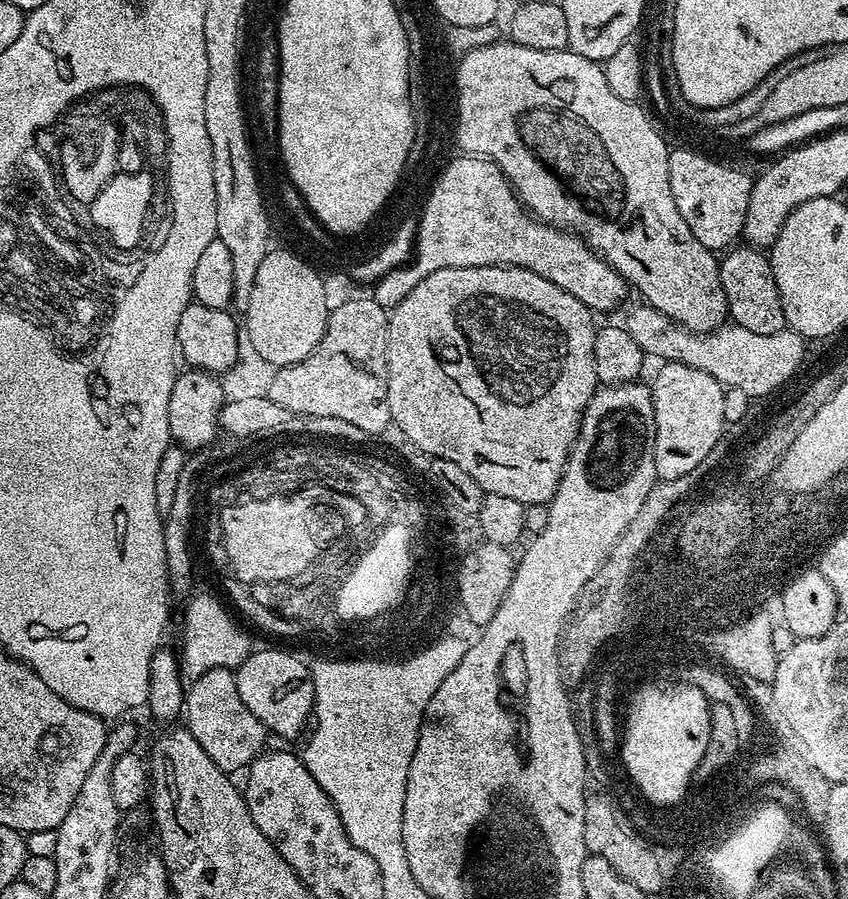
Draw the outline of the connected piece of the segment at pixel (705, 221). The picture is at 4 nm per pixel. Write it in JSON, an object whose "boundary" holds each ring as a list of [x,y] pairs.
{"boundary":[[[673,147],[668,154],[668,165],[670,190],[674,193],[678,214],[682,214],[686,226],[690,226],[690,234],[694,234],[694,238],[698,238],[702,246],[713,250],[735,245],[744,230],[753,177],[747,176],[740,168],[719,164],[718,161],[711,160],[700,152],[691,152],[688,148]]]}

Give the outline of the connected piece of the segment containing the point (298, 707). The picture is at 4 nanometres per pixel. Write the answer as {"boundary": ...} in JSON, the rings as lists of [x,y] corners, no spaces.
{"boundary":[[[264,648],[261,652],[252,650],[238,664],[235,674],[238,698],[246,702],[246,710],[250,710],[250,714],[254,714],[254,718],[258,718],[258,722],[262,722],[271,735],[273,732],[284,740],[292,740],[300,731],[303,733],[309,727],[316,703],[312,673],[307,663],[304,665],[298,657],[288,652]]]}

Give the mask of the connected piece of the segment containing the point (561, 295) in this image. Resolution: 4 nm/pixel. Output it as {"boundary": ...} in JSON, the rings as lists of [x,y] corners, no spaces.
{"boundary":[[[491,264],[481,268],[443,268],[434,270],[402,302],[391,309],[388,318],[388,401],[392,424],[404,431],[404,436],[420,453],[426,451],[431,458],[454,462],[462,466],[474,482],[486,494],[514,498],[522,505],[548,504],[560,485],[564,467],[572,444],[580,432],[580,420],[584,417],[586,406],[598,387],[594,370],[594,338],[597,325],[592,324],[594,313],[574,294],[566,294],[562,286],[554,286],[542,274],[534,274],[528,268],[514,268],[510,264]]]}

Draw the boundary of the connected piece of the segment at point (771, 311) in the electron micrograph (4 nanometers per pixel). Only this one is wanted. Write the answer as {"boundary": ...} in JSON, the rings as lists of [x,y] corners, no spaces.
{"boundary":[[[751,246],[740,247],[733,247],[727,253],[729,256],[720,260],[720,281],[722,282],[722,290],[726,294],[731,323],[738,327],[745,327],[746,330],[752,330],[757,334],[777,334],[778,331],[784,330],[786,325],[784,322],[784,311],[782,310],[782,298],[778,294],[778,286],[774,282],[772,261],[759,248]]]}

